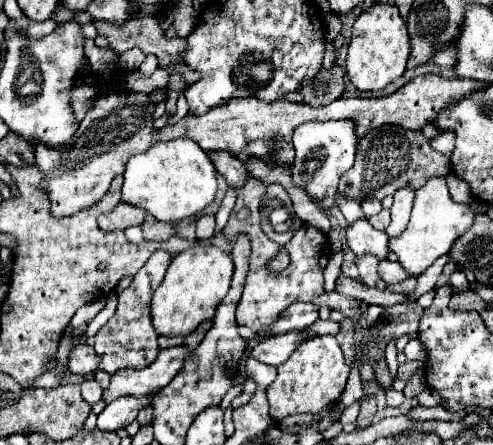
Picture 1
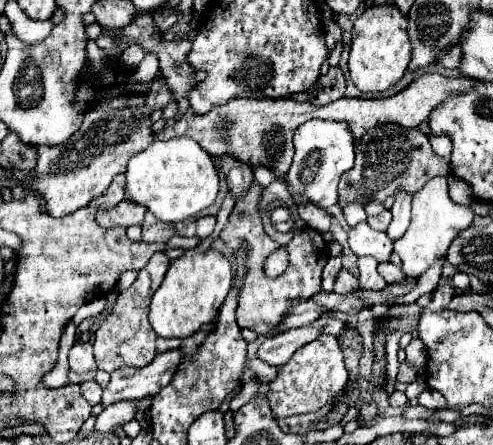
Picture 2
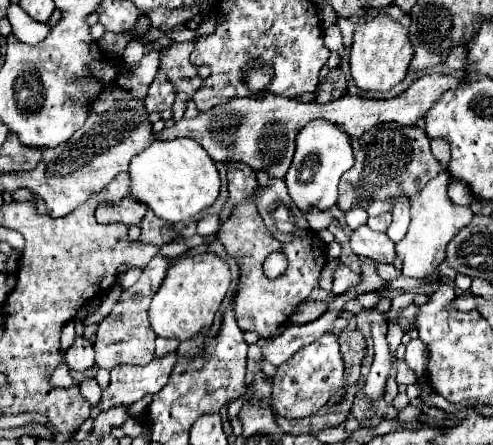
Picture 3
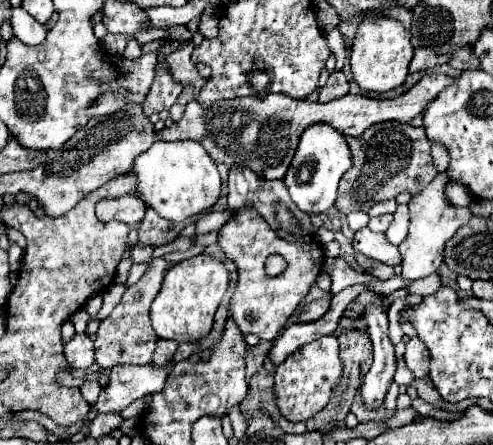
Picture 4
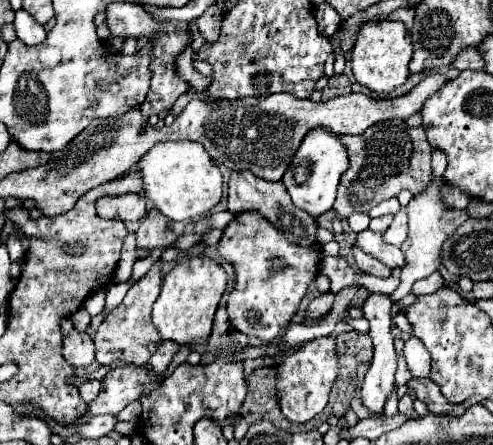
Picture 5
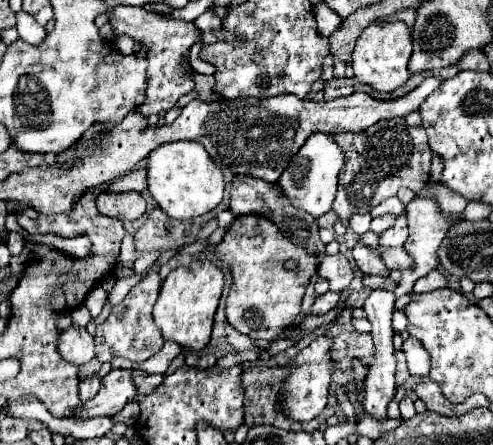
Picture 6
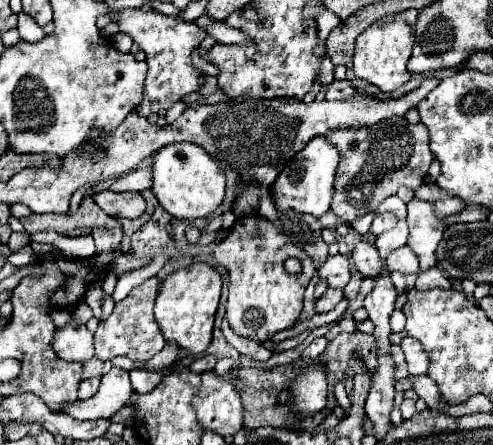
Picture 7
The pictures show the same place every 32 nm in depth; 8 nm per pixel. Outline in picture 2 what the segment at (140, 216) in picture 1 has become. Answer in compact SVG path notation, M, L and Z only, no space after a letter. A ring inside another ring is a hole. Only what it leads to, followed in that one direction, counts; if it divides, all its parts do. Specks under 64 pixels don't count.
M122 200L122 202L120 202L118 206L114 206L112 210L108 210L108 212L98 212L98 214L96 214L96 220L98 220L98 224L104 226L104 228L116 228L116 226L128 228L128 226L134 226L134 224L142 224L144 214L146 214L146 208L140 208L140 204Z

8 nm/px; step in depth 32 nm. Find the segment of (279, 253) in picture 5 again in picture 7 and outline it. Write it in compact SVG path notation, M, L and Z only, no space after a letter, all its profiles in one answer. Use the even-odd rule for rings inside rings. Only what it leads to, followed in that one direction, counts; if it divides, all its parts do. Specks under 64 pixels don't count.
M256 214L240 216L228 230L226 238L216 244L214 258L228 270L230 276L226 318L236 334L256 342L266 342L272 340L276 332L282 332L296 324L296 318L302 312L304 290L316 272L316 264L270 220ZM288 258L298 258L302 262L300 274L288 274L284 270L284 262Z

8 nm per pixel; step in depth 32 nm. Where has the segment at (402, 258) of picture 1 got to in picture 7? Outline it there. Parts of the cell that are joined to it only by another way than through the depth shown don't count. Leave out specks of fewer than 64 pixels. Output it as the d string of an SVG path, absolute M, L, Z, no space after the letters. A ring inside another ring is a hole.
M412 198L408 202L408 226L410 226L410 236L408 236L408 248L416 254L420 268L412 276L406 276L406 292L414 288L416 278L426 272L428 268L436 266L436 248L444 236L444 230L448 228L442 218L436 216L434 204L428 200Z

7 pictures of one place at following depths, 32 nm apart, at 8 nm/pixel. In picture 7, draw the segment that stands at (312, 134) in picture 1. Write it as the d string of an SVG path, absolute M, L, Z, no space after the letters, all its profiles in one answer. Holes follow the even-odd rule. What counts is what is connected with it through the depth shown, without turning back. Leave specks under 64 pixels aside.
M314 136L280 172L276 182L272 184L274 198L278 202L280 210L296 210L304 214L312 214L320 218L330 210L332 202L332 192L334 192L334 178L336 178L336 168L340 164L340 152L338 148L326 138L326 136Z

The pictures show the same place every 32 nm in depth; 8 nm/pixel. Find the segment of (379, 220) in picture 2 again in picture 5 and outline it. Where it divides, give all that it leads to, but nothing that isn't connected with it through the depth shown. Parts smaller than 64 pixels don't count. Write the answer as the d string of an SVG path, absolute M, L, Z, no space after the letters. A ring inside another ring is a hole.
M386 214L386 216L380 216L380 218L372 218L372 220L370 220L370 230L372 230L372 232L380 232L380 234L386 232L386 228L388 228L390 222L392 222L392 218L394 218L392 214Z

